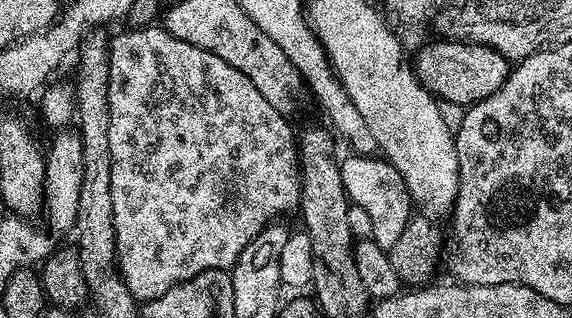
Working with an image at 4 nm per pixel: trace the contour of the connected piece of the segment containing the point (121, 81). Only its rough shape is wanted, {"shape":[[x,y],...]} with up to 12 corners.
{"shape":[[109,41],[138,302],[301,203],[298,137],[219,54]]}

